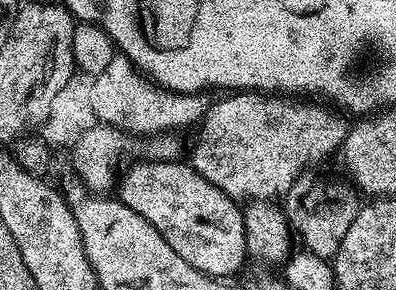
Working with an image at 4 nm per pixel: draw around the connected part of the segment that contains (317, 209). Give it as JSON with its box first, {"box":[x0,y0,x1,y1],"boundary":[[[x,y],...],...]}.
{"box":[286,174,360,258],"boundary":[[[304,174],[286,192],[286,221],[290,223],[291,233],[302,239],[301,247],[305,251],[332,258],[340,250],[340,242],[344,242],[344,234],[348,234],[352,222],[356,222],[360,207],[359,193],[346,184],[314,184],[310,174]]]}

